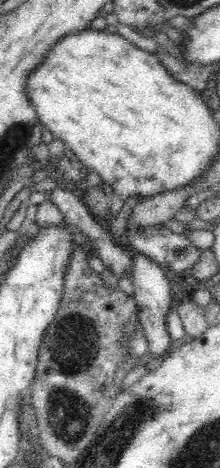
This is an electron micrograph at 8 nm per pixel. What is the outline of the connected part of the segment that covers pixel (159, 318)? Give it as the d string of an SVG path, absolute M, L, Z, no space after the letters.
M135 252L132 257L133 292L136 307L138 307L138 328L142 328L148 341L147 351L152 353L152 358L163 356L166 358L172 352L174 346L168 331L166 330L166 315L174 303L172 296L173 283L169 281L169 272L165 271L160 264L150 259L150 256Z

